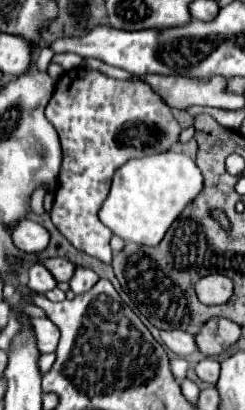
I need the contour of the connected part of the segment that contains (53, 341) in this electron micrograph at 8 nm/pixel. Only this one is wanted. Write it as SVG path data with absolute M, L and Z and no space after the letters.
M33 317L31 327L35 329L35 343L41 353L55 353L59 341L59 329L47 317Z

